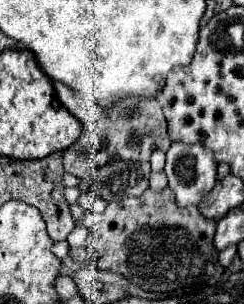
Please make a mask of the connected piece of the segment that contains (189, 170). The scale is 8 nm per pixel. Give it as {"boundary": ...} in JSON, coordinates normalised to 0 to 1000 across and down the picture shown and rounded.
{"boundary":[[[709,470],[684,497],[676,576],[734,681],[807,674],[881,609],[889,536],[824,477]]]}

